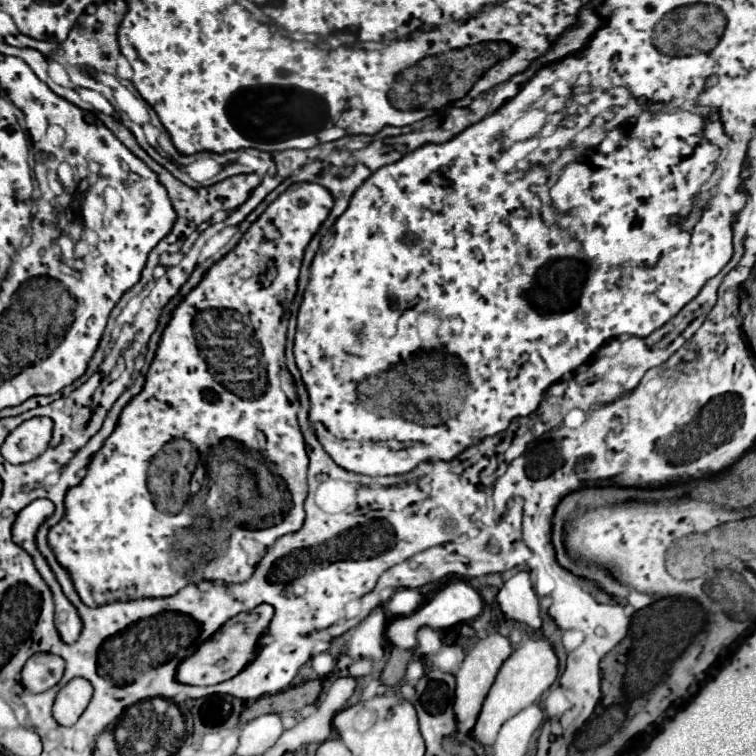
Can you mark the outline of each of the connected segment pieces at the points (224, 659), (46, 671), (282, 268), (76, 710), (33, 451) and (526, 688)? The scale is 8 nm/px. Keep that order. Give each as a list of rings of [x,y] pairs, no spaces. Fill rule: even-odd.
[[[261,605],[255,609],[255,613],[249,613],[249,617],[247,613],[231,617],[215,635],[211,635],[211,639],[201,643],[193,655],[189,655],[179,663],[175,679],[183,685],[217,685],[221,681],[235,677],[255,657],[257,641],[267,629],[267,623],[271,619],[269,609],[271,609],[269,605]]]
[[[35,653],[21,669],[21,685],[29,693],[43,693],[59,683],[65,671],[63,659],[51,653]]]
[[[293,183],[171,313],[141,393],[123,407],[115,431],[91,457],[85,477],[67,491],[63,519],[47,533],[57,563],[69,573],[79,599],[87,607],[119,599],[171,597],[191,583],[185,569],[181,565],[175,567],[173,549],[175,527],[183,525],[185,517],[183,513],[169,515],[157,511],[147,491],[149,463],[171,439],[187,439],[199,453],[205,453],[219,445],[221,439],[231,437],[275,463],[295,501],[291,515],[283,523],[269,529],[235,533],[229,539],[227,555],[209,561],[203,579],[219,579],[223,583],[247,581],[265,551],[245,551],[243,539],[253,539],[267,549],[281,535],[301,529],[305,521],[303,501],[307,497],[309,459],[303,433],[297,425],[299,399],[293,377],[285,367],[285,337],[303,251],[327,219],[331,207],[333,197],[323,185]],[[251,267],[259,267],[259,275],[269,279],[267,295],[275,295],[275,303],[229,303],[239,287],[249,287]]]
[[[75,677],[71,679],[55,697],[53,703],[53,719],[59,725],[73,725],[79,715],[85,711],[87,703],[91,701],[93,695],[93,687],[91,683],[87,683],[87,679],[83,677]]]
[[[33,417],[23,421],[13,429],[1,445],[1,455],[5,461],[19,465],[37,459],[51,441],[53,421],[49,417]]]
[[[529,639],[523,645],[519,645],[501,665],[495,683],[481,707],[481,713],[477,717],[475,727],[471,729],[471,737],[477,739],[483,747],[491,747],[495,743],[495,735],[499,733],[499,727],[511,719],[513,715],[517,715],[519,711],[523,711],[525,707],[533,705],[535,701],[539,701],[539,697],[551,687],[551,683],[557,679],[557,655],[553,651],[553,647],[545,641],[545,639]]]

